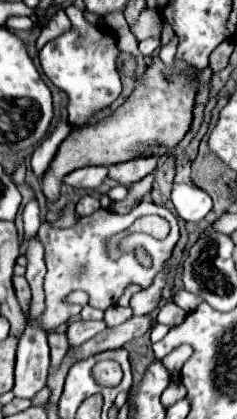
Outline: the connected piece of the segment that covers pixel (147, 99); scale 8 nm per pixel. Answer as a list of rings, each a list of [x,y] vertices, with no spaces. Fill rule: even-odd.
[[[152,56],[152,64],[144,70],[142,76],[136,78],[134,92],[130,98],[108,118],[100,120],[96,126],[76,128],[68,134],[68,138],[60,144],[50,170],[42,178],[42,192],[50,202],[58,200],[62,178],[82,166],[110,166],[118,162],[126,162],[140,156],[170,156],[176,144],[186,136],[192,124],[194,98],[198,92],[198,74],[200,70],[192,68],[192,74],[186,74],[190,68],[184,62],[174,60],[172,68],[166,68],[158,56]],[[166,72],[172,72],[174,80],[166,78]]]

